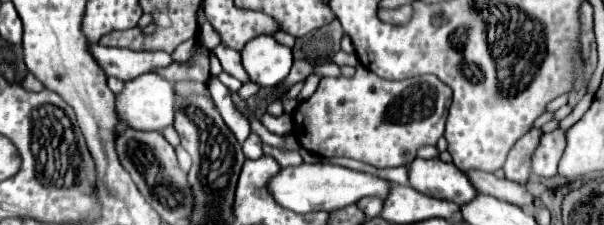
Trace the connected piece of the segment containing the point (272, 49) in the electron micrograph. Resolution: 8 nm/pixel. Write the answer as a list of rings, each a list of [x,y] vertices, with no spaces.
[[[256,36],[242,50],[242,64],[252,82],[260,86],[278,86],[292,68],[292,50],[278,44],[272,36]]]

